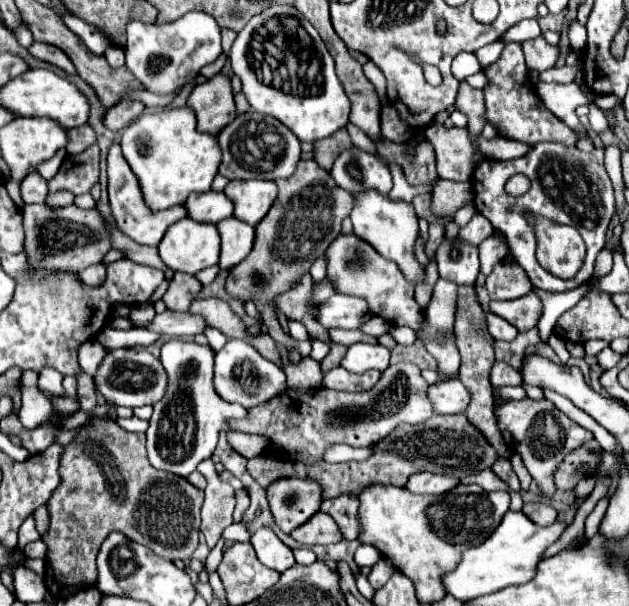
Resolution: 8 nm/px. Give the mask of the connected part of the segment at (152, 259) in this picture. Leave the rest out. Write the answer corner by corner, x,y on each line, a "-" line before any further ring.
113,228
113,242
117,242
117,250
123,250
127,254
129,260
135,260
139,264
147,264
147,266
155,266
155,268
161,268
165,272
165,280
171,280
173,278
173,270
167,270
167,266
159,260
159,254
157,254
157,248
149,248
149,246
143,246
143,244
137,244
133,242
131,238
127,238
123,232
119,232
117,228

